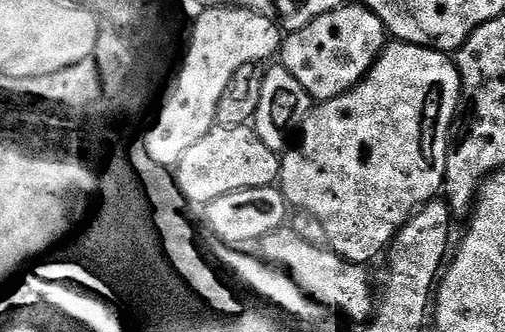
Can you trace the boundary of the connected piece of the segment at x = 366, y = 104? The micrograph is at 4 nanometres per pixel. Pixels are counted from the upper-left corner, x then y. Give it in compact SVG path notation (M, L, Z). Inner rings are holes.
M392 41L380 55L374 70L357 86L347 94L322 103L314 111L312 117L307 119L307 125L301 131L303 143L299 146L299 154L287 152L281 158L281 189L288 203L299 210L304 210L304 215L323 222L329 235L330 249L341 255L345 260L360 264L371 264L371 261L381 255L390 247L396 234L402 229L412 215L428 202L436 197L438 190L444 189L447 181L447 165L451 160L453 141L451 142L451 125L455 122L455 113L459 110L459 101L465 98L465 83L463 75L459 73L458 65L451 62L442 50L430 50L424 46L414 46L408 42Z

